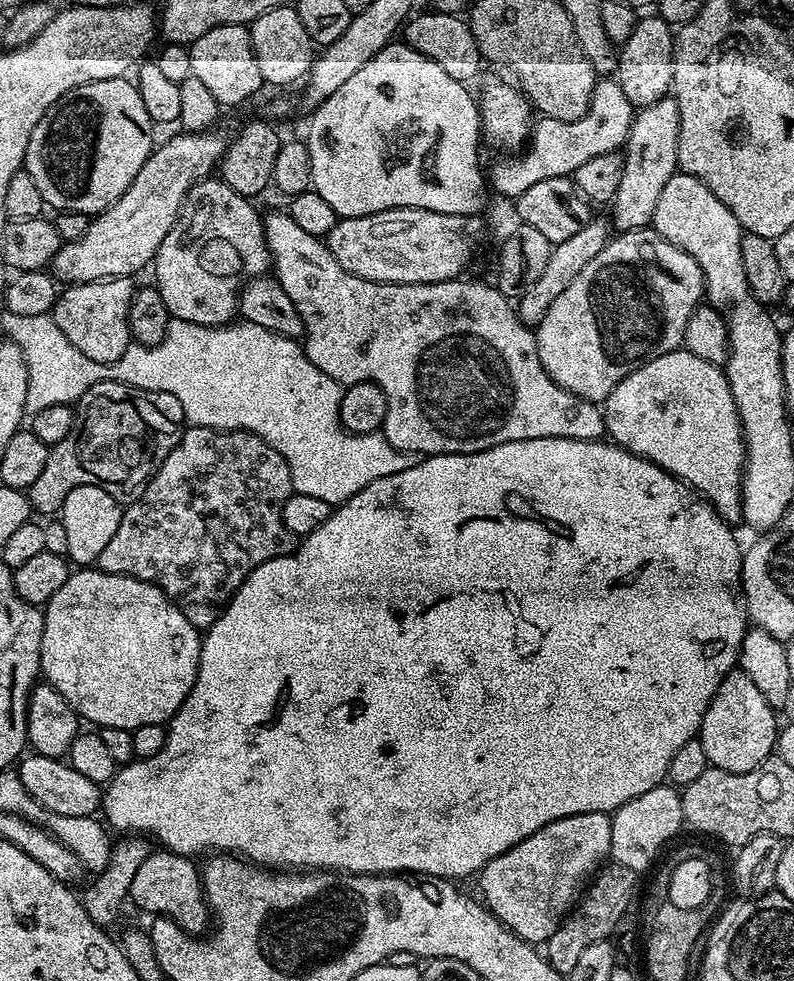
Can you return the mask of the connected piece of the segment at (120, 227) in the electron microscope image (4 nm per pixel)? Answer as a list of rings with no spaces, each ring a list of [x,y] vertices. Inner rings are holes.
[[[216,130],[181,131],[180,136],[170,137],[161,148],[159,145],[126,194],[95,217],[82,238],[61,243],[50,265],[51,275],[71,286],[95,280],[115,280],[118,276],[132,278],[147,264],[149,267],[156,259],[158,246],[162,246],[162,238],[170,234],[180,216],[180,207],[184,205],[190,189],[198,181],[209,179],[218,162],[224,159],[226,140],[218,133]]]

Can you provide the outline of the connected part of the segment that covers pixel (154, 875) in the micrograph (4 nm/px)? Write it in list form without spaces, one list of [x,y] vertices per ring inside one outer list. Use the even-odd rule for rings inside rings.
[[[168,849],[151,851],[134,874],[129,897],[138,907],[152,913],[150,915],[175,918],[185,932],[198,936],[207,929],[206,924],[209,925],[210,920],[200,872],[197,865],[195,868],[192,863],[189,857],[180,856]]]

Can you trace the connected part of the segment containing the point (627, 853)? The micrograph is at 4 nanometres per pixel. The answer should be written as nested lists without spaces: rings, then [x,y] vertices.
[[[662,783],[654,790],[646,790],[646,794],[638,794],[638,798],[626,802],[621,808],[611,813],[611,859],[623,868],[643,874],[651,866],[652,859],[660,851],[664,852],[666,846],[671,845],[677,839],[675,836],[679,834],[680,828],[685,827],[680,798],[681,793],[675,787]]]

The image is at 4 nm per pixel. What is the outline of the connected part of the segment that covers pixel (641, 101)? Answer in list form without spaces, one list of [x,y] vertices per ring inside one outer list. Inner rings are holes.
[[[652,14],[637,19],[634,34],[619,49],[616,62],[615,79],[622,86],[622,94],[631,102],[633,109],[639,110],[654,102],[665,99],[672,86],[672,45],[674,43],[673,29],[659,16]]]

